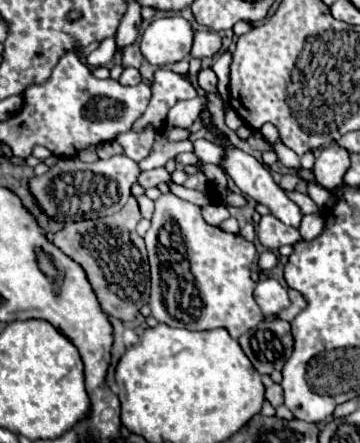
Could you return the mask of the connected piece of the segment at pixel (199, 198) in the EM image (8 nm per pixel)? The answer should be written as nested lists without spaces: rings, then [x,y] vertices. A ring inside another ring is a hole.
[[[176,183],[169,184],[170,191],[176,196],[192,202],[199,207],[204,207],[211,202],[209,194],[207,192],[201,192],[197,190],[188,189],[182,185]]]

